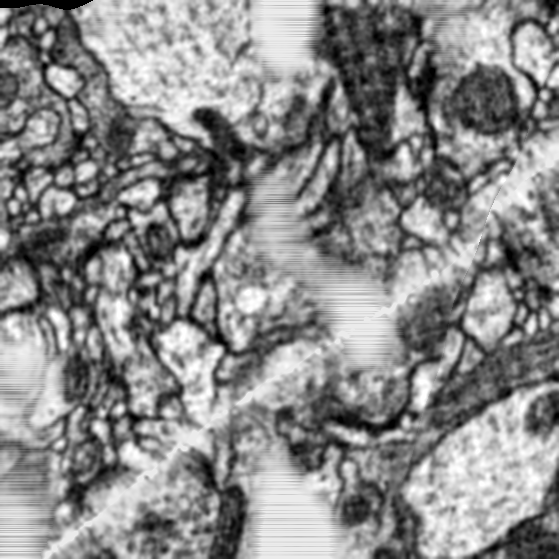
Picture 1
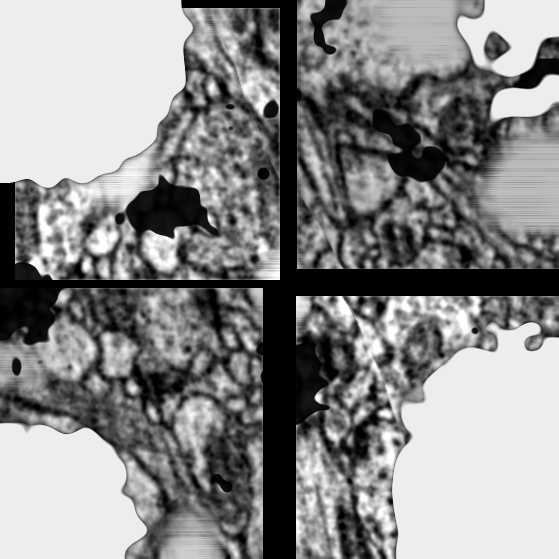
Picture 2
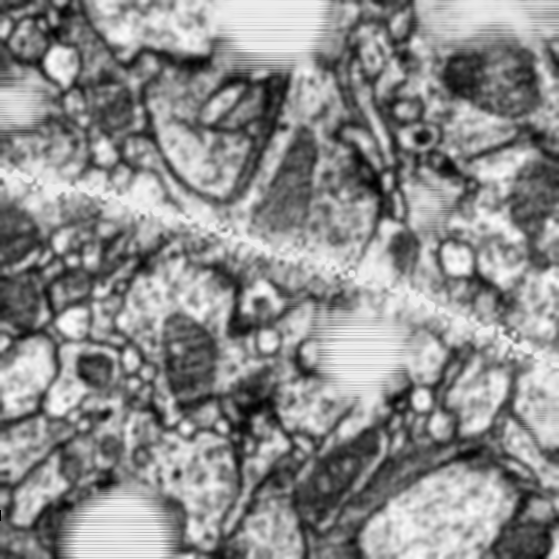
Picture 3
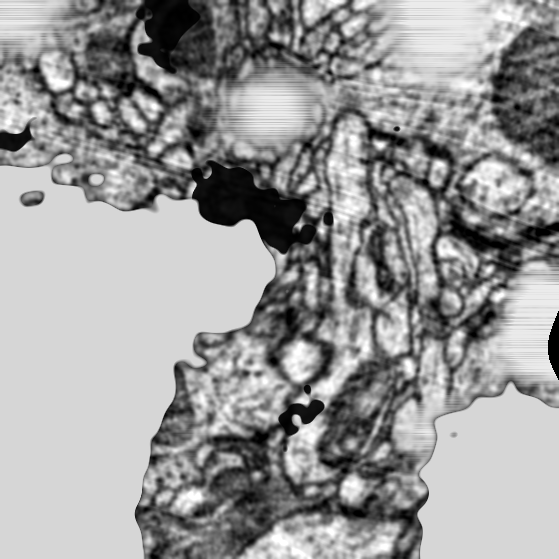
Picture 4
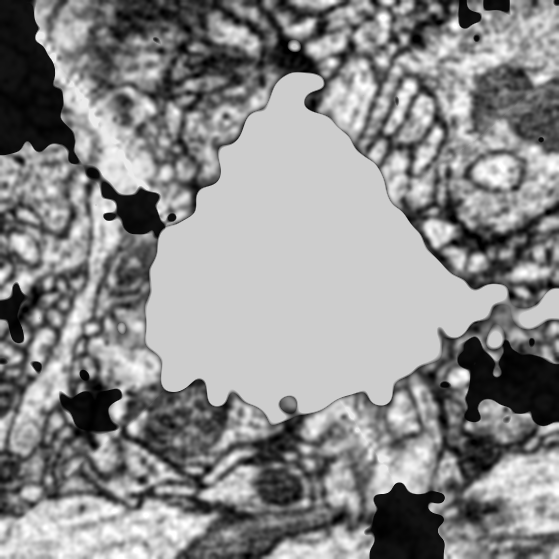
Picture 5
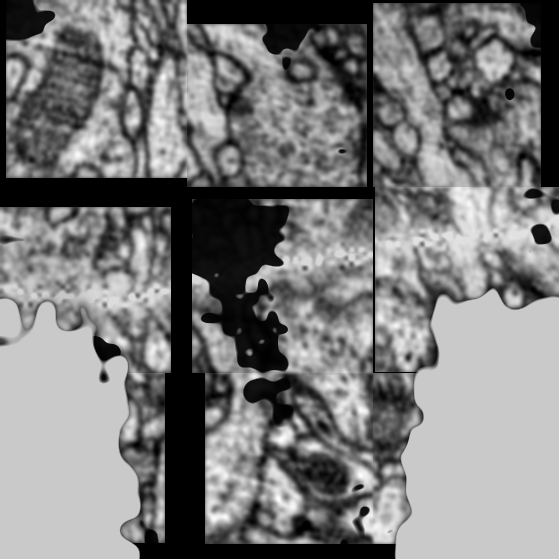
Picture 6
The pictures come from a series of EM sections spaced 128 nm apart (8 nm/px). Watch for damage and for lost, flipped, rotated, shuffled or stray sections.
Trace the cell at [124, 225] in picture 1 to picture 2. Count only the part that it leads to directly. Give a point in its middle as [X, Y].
[459, 237]

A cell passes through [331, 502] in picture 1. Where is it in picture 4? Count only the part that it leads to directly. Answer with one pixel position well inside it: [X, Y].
[346, 404]

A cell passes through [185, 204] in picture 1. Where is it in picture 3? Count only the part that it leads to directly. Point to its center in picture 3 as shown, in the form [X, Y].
[212, 164]

